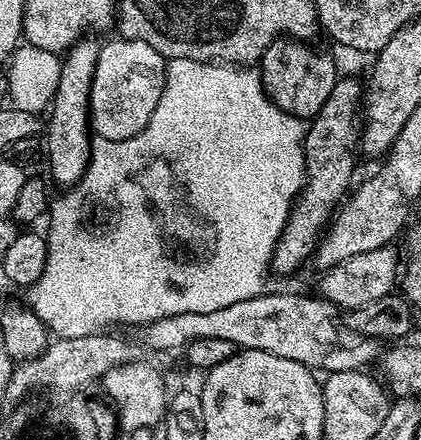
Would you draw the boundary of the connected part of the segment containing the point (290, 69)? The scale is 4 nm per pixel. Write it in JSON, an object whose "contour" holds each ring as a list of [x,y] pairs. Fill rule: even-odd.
{"contour":[[[293,37],[275,39],[262,54],[260,74],[262,85],[270,100],[286,111],[306,121],[318,114],[319,109],[328,101],[328,93],[337,85],[340,78],[334,59],[326,51],[317,51],[309,42]]]}

